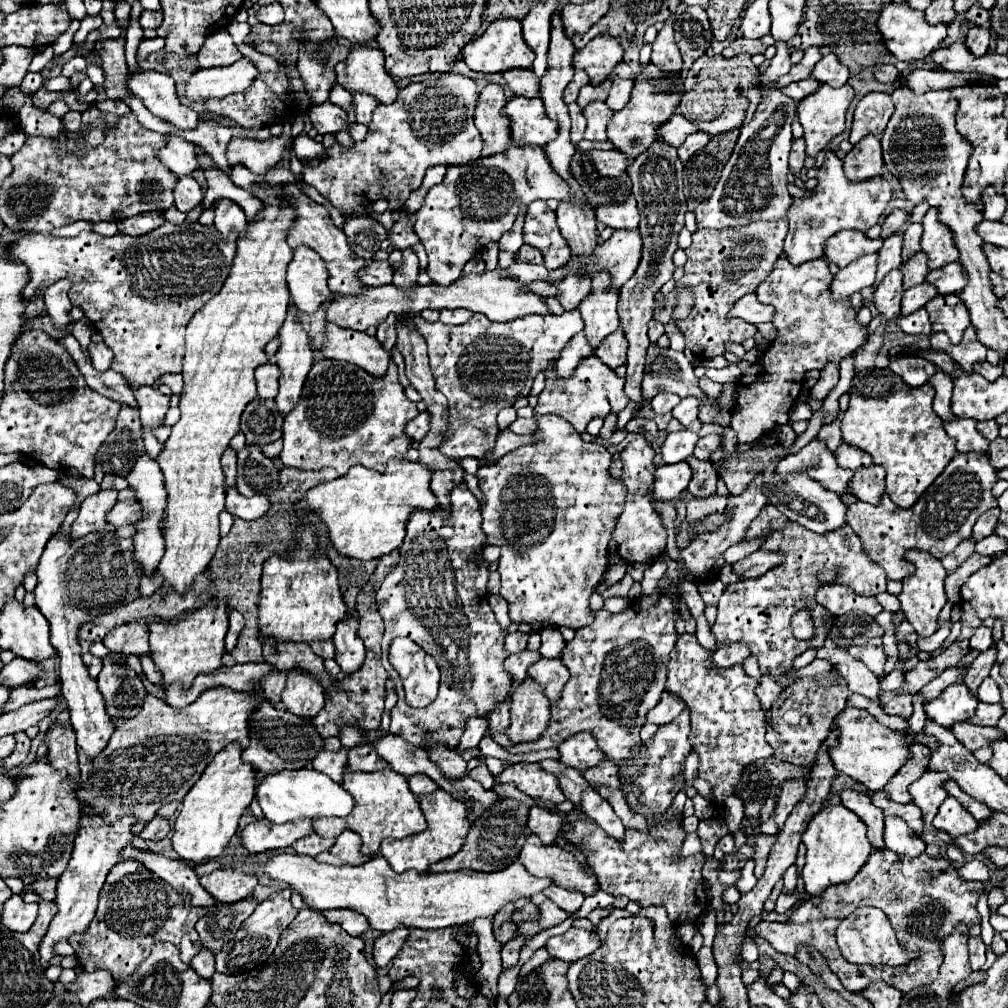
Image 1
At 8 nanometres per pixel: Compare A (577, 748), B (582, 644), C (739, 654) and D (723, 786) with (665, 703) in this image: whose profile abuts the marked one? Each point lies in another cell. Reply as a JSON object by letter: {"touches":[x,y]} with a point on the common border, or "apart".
{"A":"apart","B":{"touches":[654,705]},"C":"apart","D":{"touches":[677,697]}}

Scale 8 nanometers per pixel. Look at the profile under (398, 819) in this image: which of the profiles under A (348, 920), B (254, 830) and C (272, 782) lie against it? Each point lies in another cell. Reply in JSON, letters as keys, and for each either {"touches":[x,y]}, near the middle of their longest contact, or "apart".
{"A":"apart","B":{"touches":[313,826]},"C":{"touches":[344,815]}}

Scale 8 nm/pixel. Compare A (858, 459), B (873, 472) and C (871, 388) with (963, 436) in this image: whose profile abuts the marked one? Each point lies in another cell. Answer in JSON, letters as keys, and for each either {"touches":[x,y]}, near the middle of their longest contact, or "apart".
{"A":"apart","B":"apart","C":{"touches":[949,436]}}

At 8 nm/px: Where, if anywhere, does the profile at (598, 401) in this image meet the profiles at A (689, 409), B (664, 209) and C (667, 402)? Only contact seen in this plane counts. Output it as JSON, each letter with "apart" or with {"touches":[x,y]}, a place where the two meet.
{"A":"apart","B":{"touches":[624,391]},"C":"apart"}

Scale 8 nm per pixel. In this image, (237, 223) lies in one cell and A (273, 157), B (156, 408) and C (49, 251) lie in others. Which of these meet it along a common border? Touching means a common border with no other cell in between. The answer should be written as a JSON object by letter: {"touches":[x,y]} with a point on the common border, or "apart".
{"A":"apart","B":"apart","C":{"touches":[221,233]}}

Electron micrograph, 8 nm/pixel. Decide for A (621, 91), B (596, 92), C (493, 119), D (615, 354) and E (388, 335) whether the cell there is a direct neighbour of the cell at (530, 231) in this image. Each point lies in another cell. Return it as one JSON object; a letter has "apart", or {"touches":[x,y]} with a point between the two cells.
{"A":"apart","B":"apart","C":"apart","D":"apart","E":"apart"}

